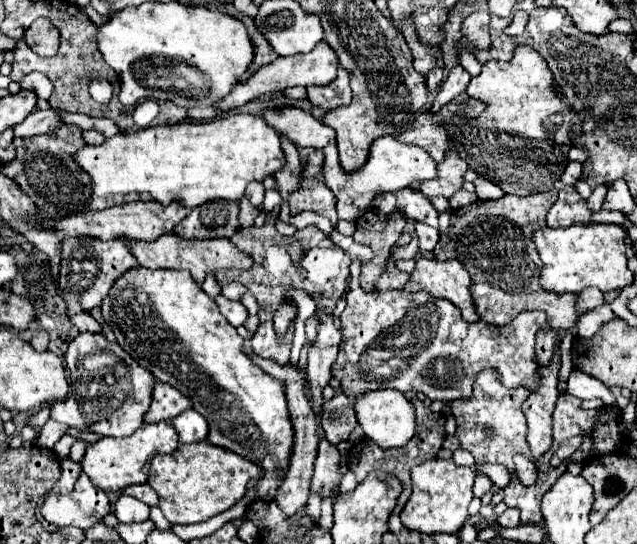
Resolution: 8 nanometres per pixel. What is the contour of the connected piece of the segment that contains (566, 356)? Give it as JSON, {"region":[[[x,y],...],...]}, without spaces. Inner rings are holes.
{"region":[[[566,331],[560,343],[560,381],[568,381],[568,375],[572,371],[572,331]]]}

